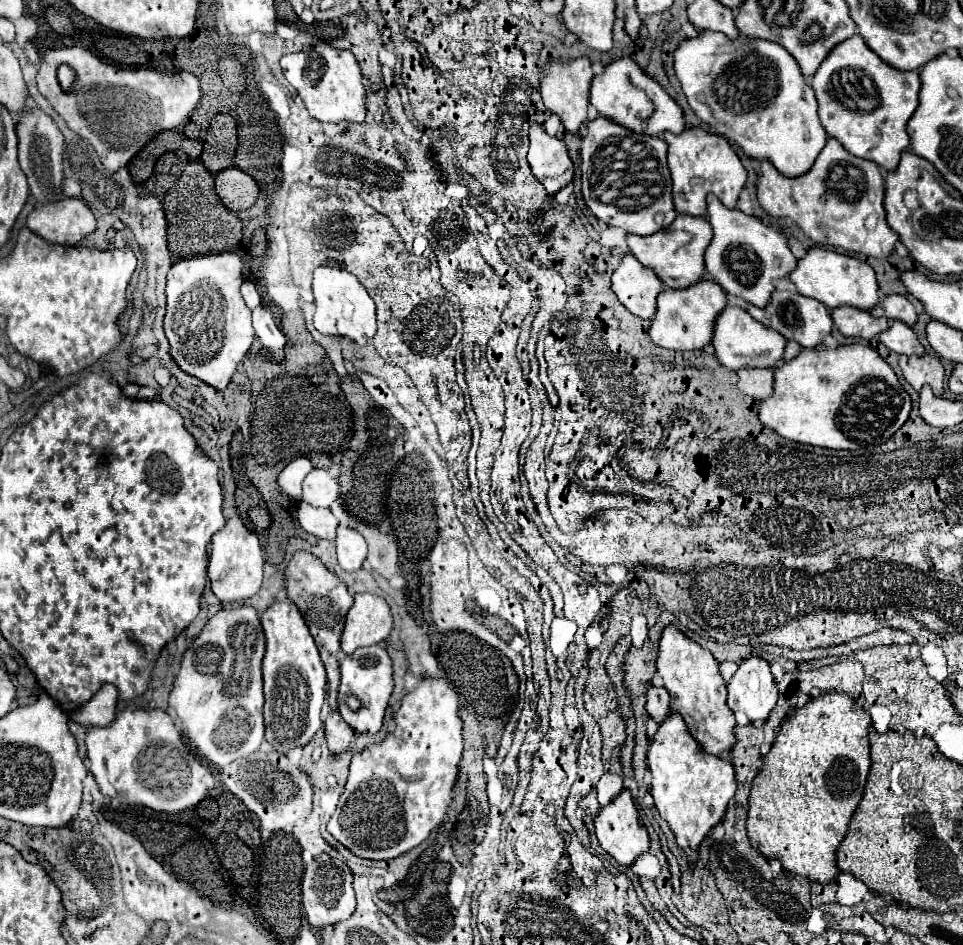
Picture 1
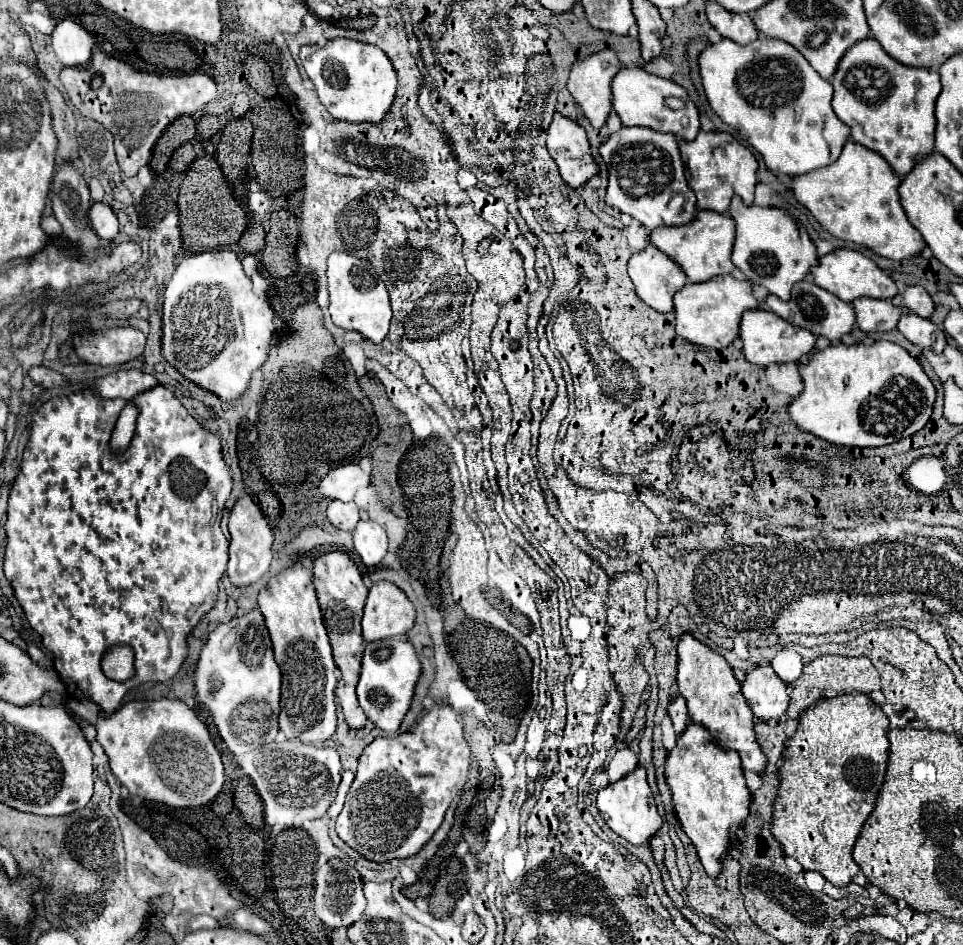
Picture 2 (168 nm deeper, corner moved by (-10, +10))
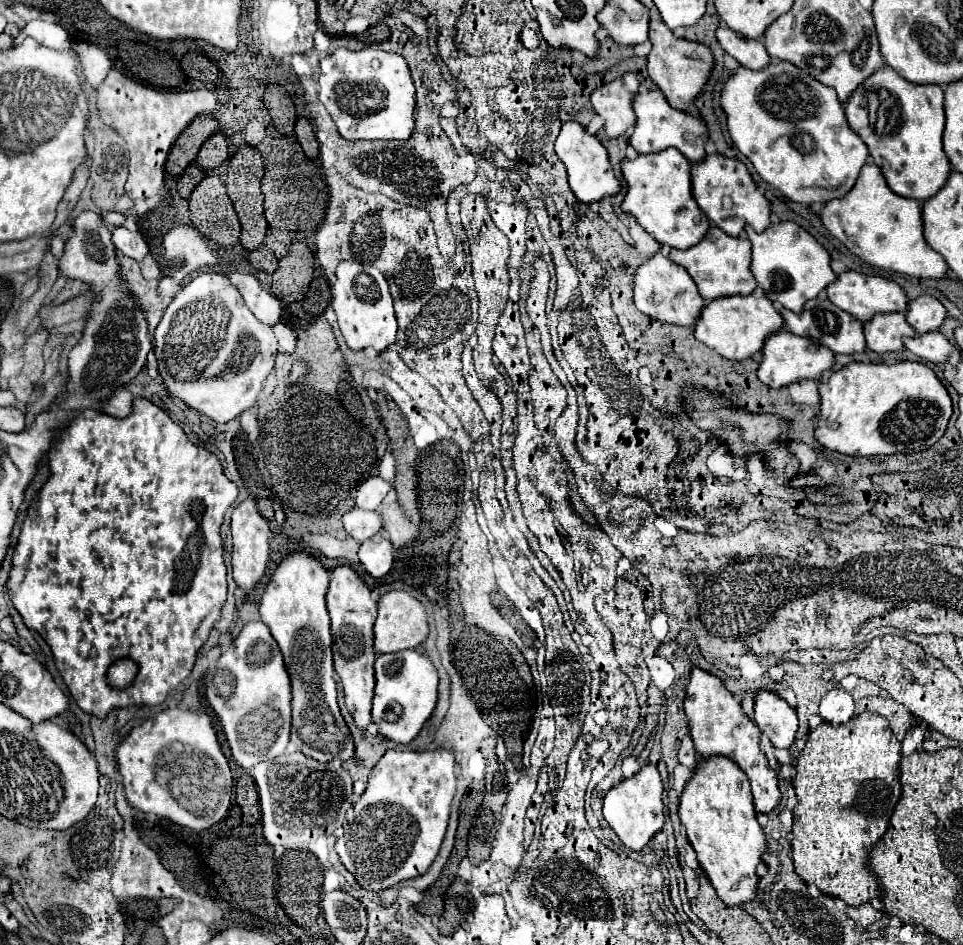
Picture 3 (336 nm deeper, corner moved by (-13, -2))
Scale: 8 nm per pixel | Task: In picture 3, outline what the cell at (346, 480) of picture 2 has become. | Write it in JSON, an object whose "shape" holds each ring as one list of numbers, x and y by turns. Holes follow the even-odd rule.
{"shape":[[379,476,365,480,357,490,357,508,377,510,377,506,389,494,389,490,393,490,393,486]]}

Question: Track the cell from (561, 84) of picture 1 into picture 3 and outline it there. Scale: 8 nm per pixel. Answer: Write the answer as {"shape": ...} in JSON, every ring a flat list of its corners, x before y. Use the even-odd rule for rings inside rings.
{"shape":[[625,74,609,84,603,84,591,94,593,108,605,118,605,132,611,138,625,134,637,122,633,116,633,96,639,92,635,74]]}

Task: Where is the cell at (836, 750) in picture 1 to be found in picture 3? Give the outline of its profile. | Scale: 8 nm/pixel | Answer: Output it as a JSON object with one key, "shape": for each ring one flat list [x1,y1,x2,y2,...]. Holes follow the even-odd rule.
{"shape":[[863,712,841,726,823,722,809,732,805,748,801,750,795,766,797,774,793,780,793,788,797,794,797,804,793,808,791,832,795,872,807,884,815,884,823,894,841,898,849,906,861,906,867,904,871,898,881,896,879,878,867,868,867,862,871,848,885,834,895,804,901,798,899,760,901,742,895,740,889,722,883,716,873,716,873,712]]}

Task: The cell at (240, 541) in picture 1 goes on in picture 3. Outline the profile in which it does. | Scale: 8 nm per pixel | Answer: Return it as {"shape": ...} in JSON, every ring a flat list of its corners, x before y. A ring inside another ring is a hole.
{"shape":[[245,498,231,516,231,534,233,534,233,578,243,590,251,590,265,574,269,558,269,524,259,514,253,498]]}

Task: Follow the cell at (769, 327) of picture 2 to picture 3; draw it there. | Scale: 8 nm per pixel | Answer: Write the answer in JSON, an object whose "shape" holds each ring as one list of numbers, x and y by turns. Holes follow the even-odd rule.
{"shape":[[779,330,779,332,771,334,765,342,763,362,759,364,757,376,763,384,767,384,771,388,783,388,783,386,799,382,799,380,819,380,823,376,823,372,833,368,833,364,835,364,835,354,829,348,825,348,809,338,795,336,787,330]]}

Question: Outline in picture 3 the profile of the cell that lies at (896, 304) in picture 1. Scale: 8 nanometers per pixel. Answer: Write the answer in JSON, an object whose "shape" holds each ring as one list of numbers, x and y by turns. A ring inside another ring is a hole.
{"shape":[[919,296,917,300,909,302,909,310,907,310,907,322,919,332,933,332,937,330,943,320,945,320,945,306,933,298,933,296]]}

